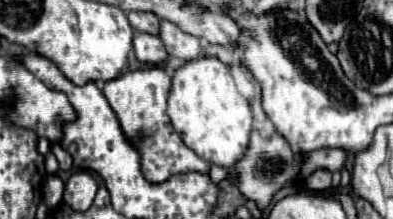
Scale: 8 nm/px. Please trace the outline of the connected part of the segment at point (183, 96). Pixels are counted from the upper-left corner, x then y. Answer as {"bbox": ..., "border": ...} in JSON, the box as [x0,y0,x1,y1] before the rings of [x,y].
{"bbox":[168,58,252,168],"border":[[[198,58],[178,68],[172,78],[172,92],[168,98],[168,116],[182,142],[200,158],[232,168],[244,158],[252,132],[252,112],[248,102],[236,90],[230,68],[218,58]]]}

